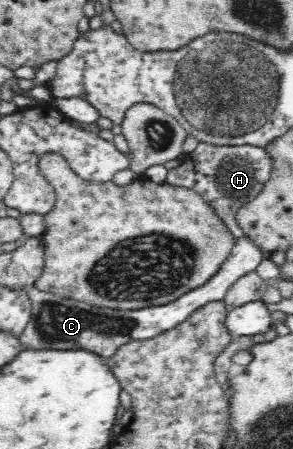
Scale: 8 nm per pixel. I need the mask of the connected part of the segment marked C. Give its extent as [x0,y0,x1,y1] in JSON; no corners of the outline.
[18,235,266,357]

